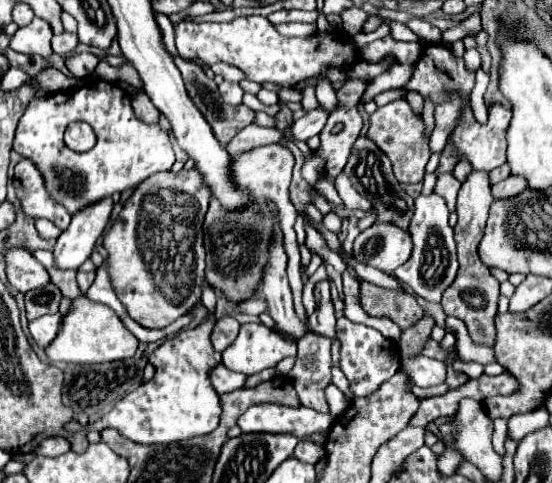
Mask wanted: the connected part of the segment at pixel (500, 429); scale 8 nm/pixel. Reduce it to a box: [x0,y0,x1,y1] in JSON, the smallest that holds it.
[492,419,507,456]

